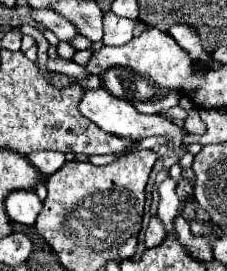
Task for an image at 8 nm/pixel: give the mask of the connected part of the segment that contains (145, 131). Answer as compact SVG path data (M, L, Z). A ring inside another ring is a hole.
M97 88L97 90L83 90L83 96L79 100L79 112L89 118L91 122L95 122L101 130L115 134L115 136L129 136L135 140L143 140L149 136L167 136L171 140L171 148L181 146L181 138L187 134L183 128L175 126L173 122L157 116L157 114L139 114L125 98L117 98L113 94L109 94L105 88Z

